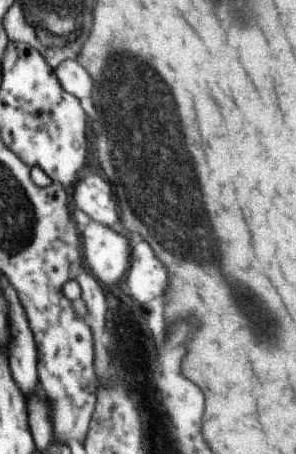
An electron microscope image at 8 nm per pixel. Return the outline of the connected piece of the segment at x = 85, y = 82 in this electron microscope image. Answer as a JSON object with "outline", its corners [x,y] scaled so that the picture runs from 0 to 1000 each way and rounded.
{"outline":[[[216,132],[189,148],[199,185],[253,216],[307,209],[314,183],[304,163],[257,132]]]}

